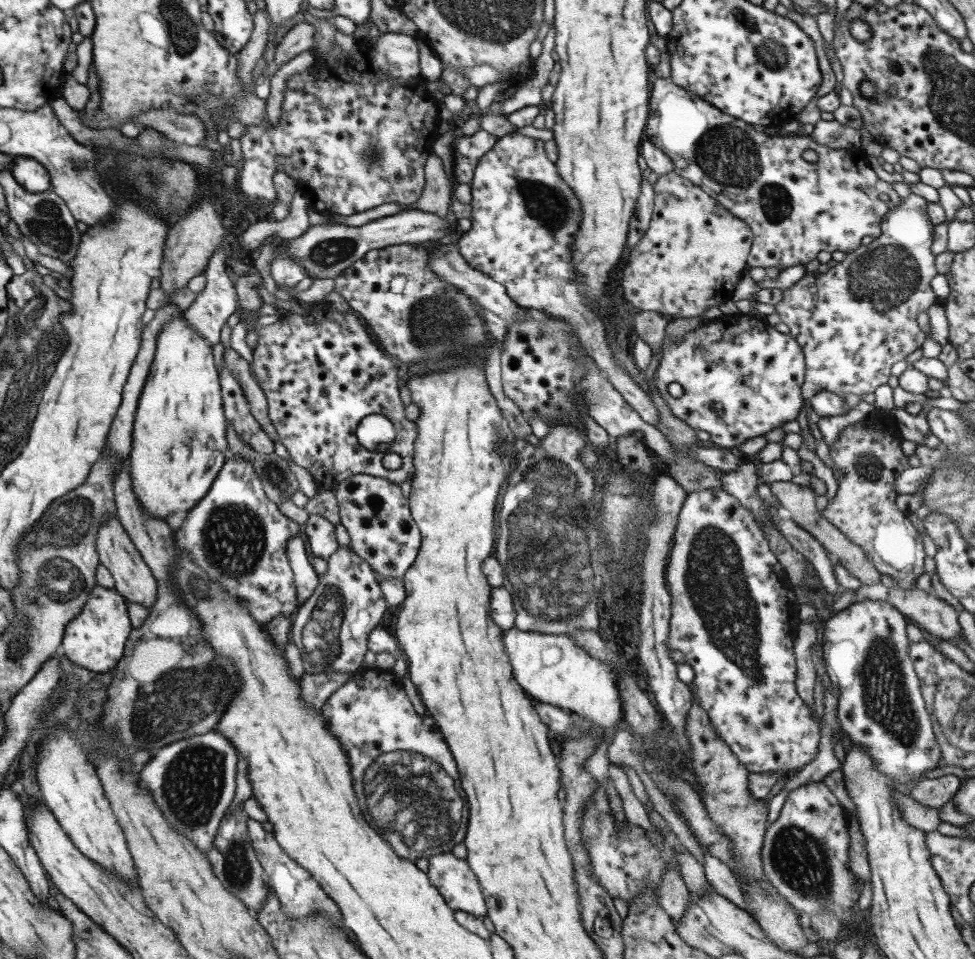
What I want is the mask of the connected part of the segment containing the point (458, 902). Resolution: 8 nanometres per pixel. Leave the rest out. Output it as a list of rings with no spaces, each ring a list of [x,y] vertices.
[[[452,852],[431,856],[427,875],[453,911],[486,916],[482,887],[466,859],[457,858]]]

